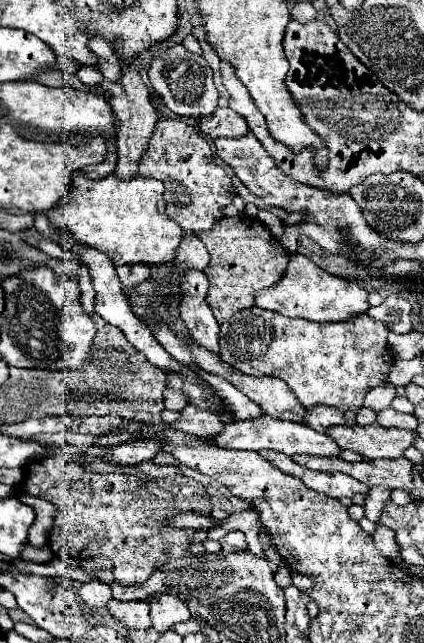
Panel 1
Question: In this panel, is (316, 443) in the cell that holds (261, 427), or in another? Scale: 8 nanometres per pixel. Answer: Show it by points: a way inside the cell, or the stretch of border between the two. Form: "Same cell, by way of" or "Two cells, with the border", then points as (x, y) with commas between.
Same cell, by way of (299, 433)

